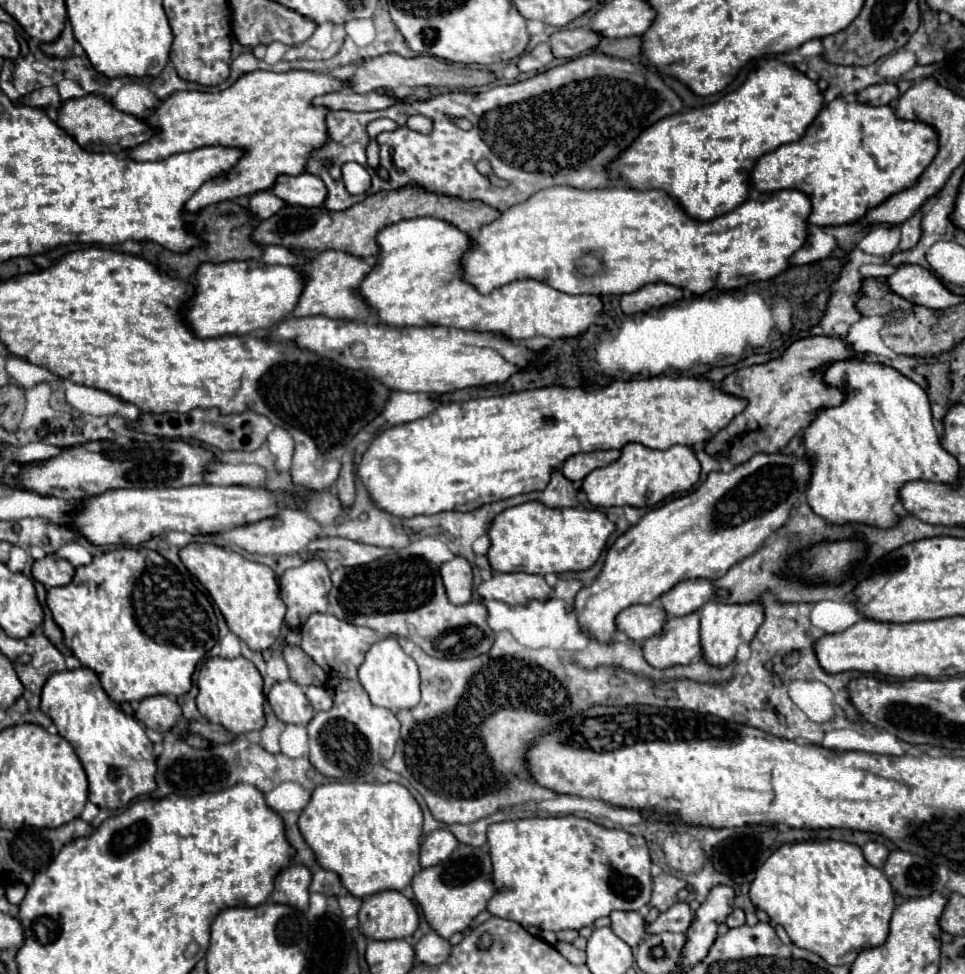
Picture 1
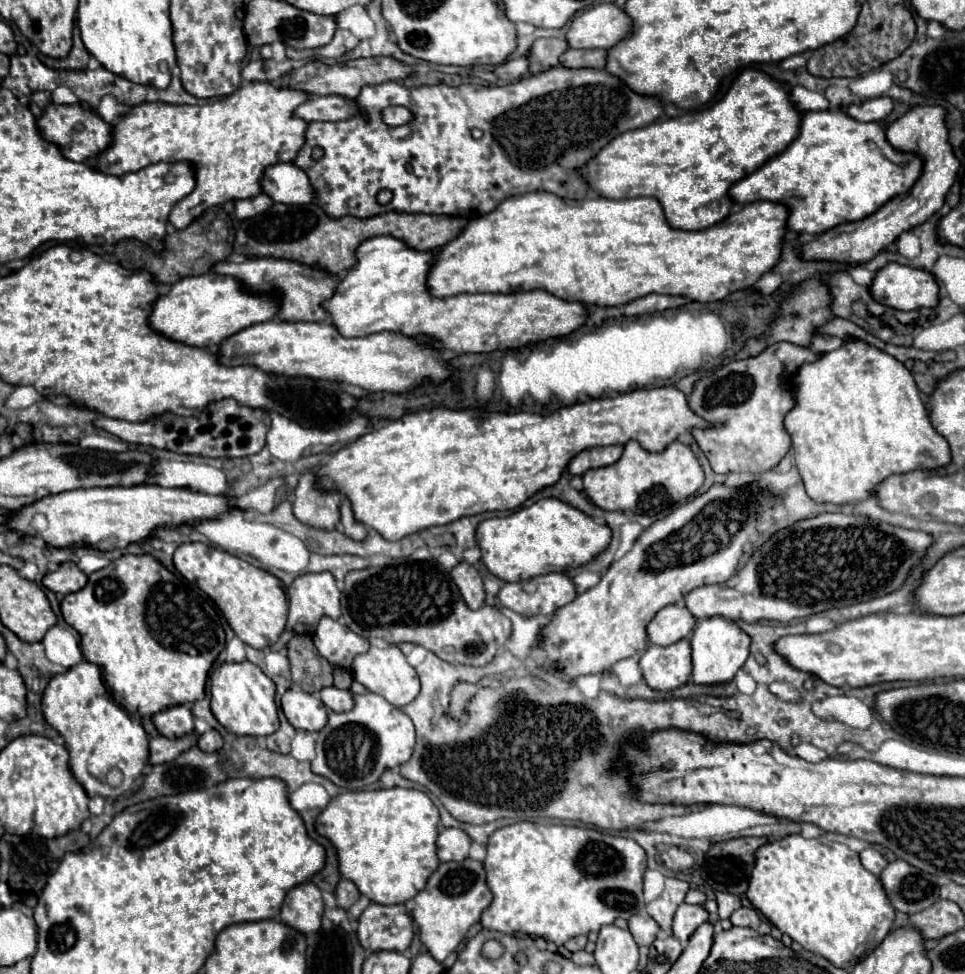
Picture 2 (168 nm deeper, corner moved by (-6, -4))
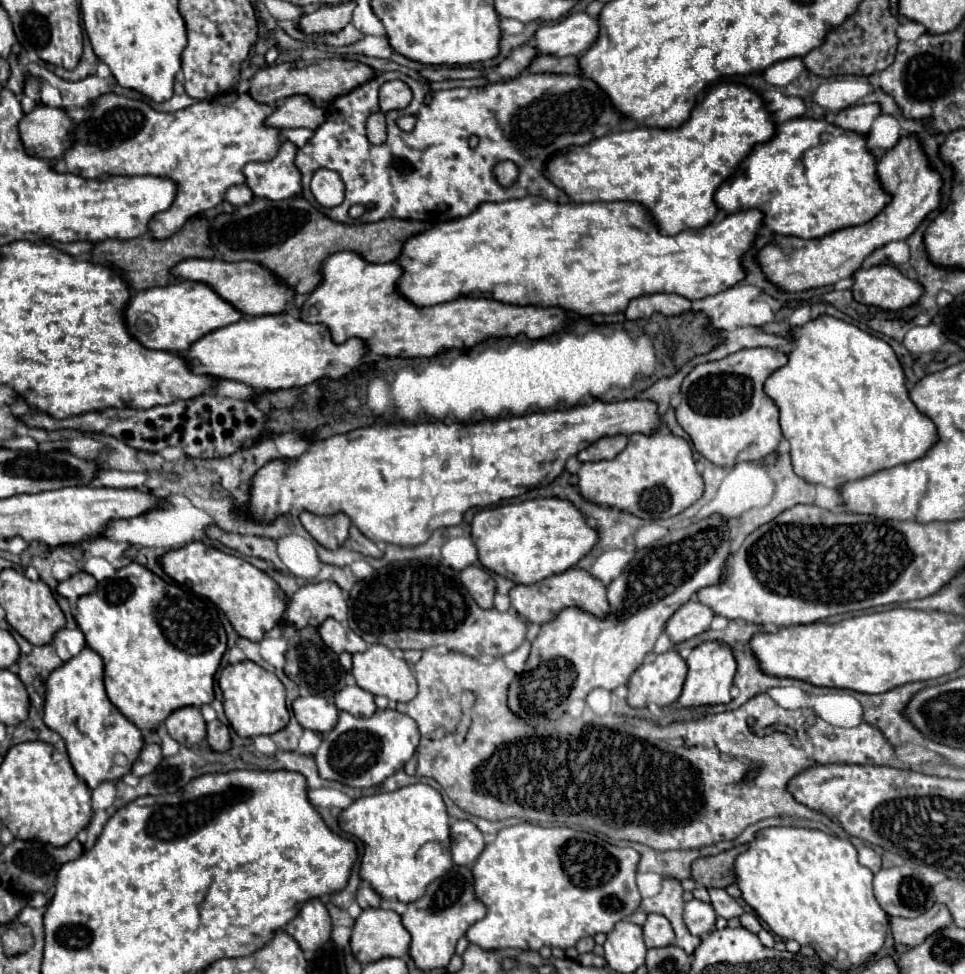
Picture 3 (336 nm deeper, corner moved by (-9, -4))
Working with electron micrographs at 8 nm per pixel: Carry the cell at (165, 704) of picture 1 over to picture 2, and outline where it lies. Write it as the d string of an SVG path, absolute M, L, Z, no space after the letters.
M173 706L153 716L153 724L167 738L181 738L193 732L193 714L187 706Z

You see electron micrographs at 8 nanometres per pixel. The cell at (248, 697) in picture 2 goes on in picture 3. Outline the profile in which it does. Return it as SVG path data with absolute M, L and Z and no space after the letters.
M244 660L232 666L226 666L218 678L222 690L224 714L240 738L252 738L260 734L274 734L288 724L288 708L286 708L286 690L284 684L276 678L274 672L260 668L258 664Z

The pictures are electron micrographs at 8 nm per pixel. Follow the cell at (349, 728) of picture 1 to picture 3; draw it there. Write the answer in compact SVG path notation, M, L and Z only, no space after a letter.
M378 708L372 716L366 718L340 712L338 724L328 734L324 734L314 758L320 778L336 780L354 788L370 788L382 784L384 778L404 768L404 764L414 756L418 742L420 732L416 722L394 708Z

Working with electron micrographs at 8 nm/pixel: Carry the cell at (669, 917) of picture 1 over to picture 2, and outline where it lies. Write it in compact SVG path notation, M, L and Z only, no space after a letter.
M681 904L673 918L673 934L675 938L681 940L681 944L685 944L691 938L691 934L697 930L697 926L701 926L701 922L707 922L707 920L709 920L709 914L701 906Z

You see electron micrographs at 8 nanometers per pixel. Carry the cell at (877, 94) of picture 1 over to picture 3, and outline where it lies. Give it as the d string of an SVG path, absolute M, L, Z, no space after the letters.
M862 104L862 106L850 106L840 110L834 116L834 124L844 130L854 130L860 134L868 134L872 128L872 122L880 116L880 104Z

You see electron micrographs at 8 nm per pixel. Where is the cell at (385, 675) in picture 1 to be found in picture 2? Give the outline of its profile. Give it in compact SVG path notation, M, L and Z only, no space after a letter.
M371 646L365 654L355 656L351 674L353 674L353 680L363 684L369 692L381 694L385 700L389 700L397 708L413 702L417 698L417 692L421 690L415 668L405 660L405 654L397 646L387 646L387 648Z

